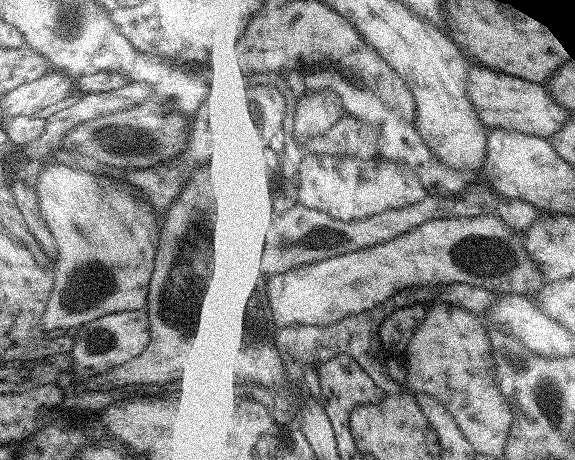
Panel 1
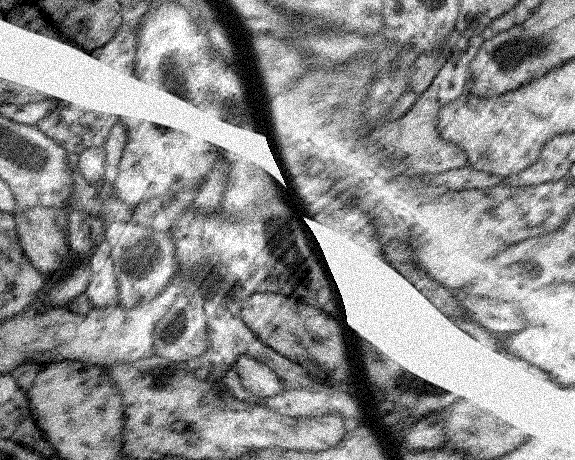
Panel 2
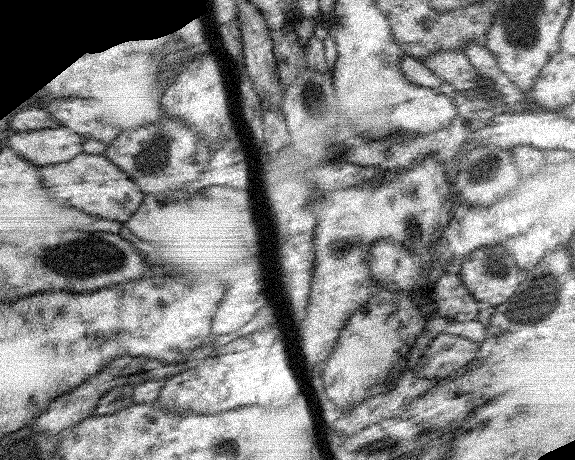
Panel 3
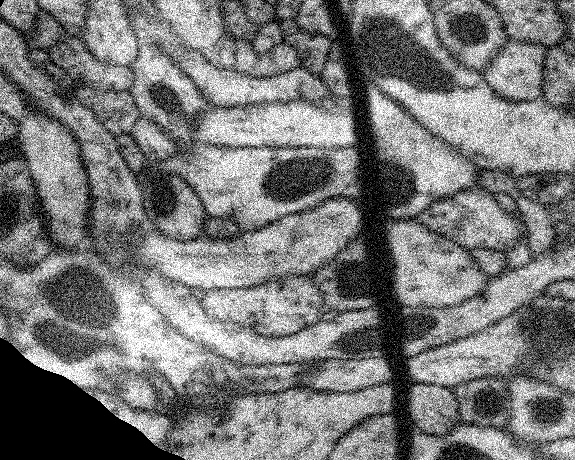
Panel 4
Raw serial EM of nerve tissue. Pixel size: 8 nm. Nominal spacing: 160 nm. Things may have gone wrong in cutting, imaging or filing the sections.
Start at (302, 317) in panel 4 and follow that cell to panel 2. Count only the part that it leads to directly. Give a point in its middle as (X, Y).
(257, 376)

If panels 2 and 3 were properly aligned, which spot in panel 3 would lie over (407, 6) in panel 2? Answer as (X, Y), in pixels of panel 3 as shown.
(178, 163)

